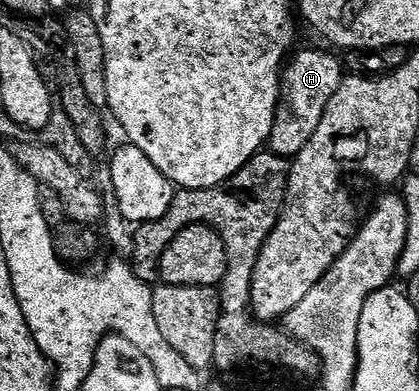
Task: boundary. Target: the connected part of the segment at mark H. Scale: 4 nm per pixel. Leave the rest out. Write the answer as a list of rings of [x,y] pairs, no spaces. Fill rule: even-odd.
[[[303,50],[297,54],[286,63],[281,75],[281,105],[275,113],[269,139],[270,153],[288,160],[294,159],[301,148],[313,140],[313,132],[317,132],[325,108],[329,108],[329,100],[333,100],[333,92],[345,82],[343,66],[333,55],[323,50]]]

